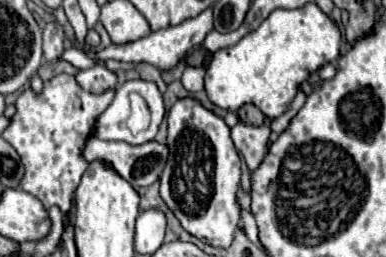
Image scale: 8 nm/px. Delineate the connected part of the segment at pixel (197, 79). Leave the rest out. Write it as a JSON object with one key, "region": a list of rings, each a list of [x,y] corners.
{"region":[[[187,66],[181,82],[189,92],[199,92],[199,90],[203,90],[203,78],[205,78],[205,68],[203,66],[199,66],[199,68]]]}

